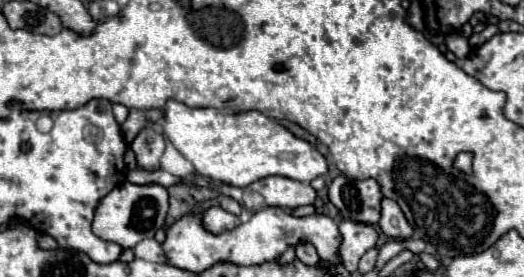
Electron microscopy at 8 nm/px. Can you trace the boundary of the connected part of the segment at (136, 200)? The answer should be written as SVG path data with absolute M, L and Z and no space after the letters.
M124 182L116 186L104 200L100 200L96 208L96 216L92 222L92 230L102 240L110 240L120 244L122 248L134 248L138 242L146 238L154 238L156 230L162 228L168 212L168 192L158 184L150 184L148 188L140 188L136 184Z

